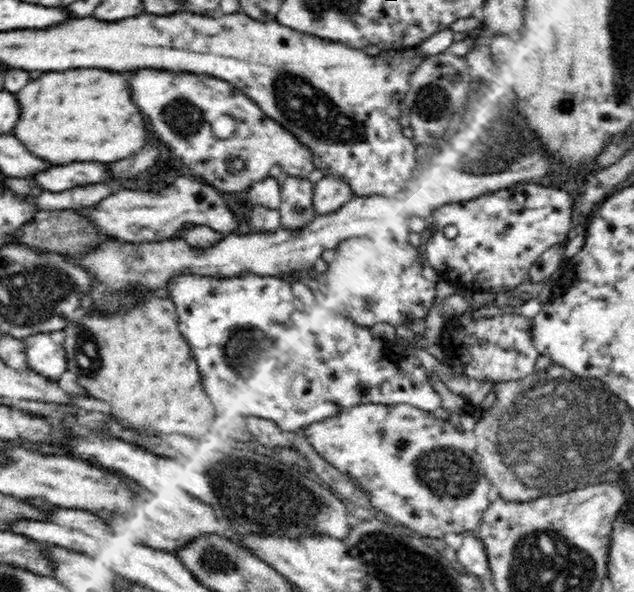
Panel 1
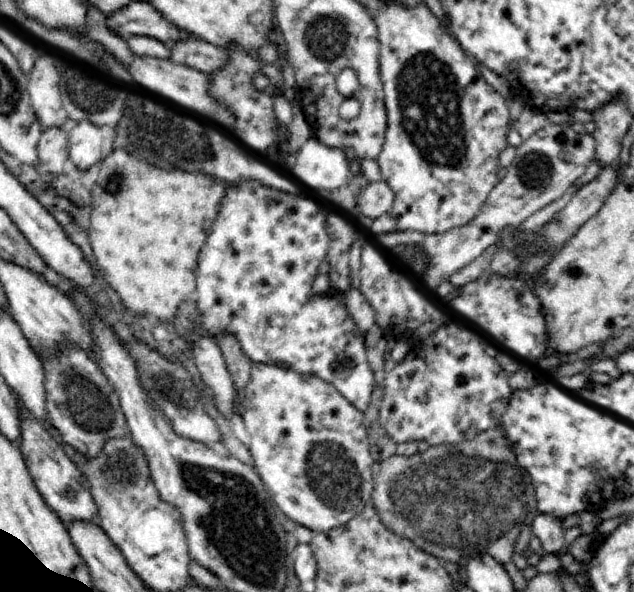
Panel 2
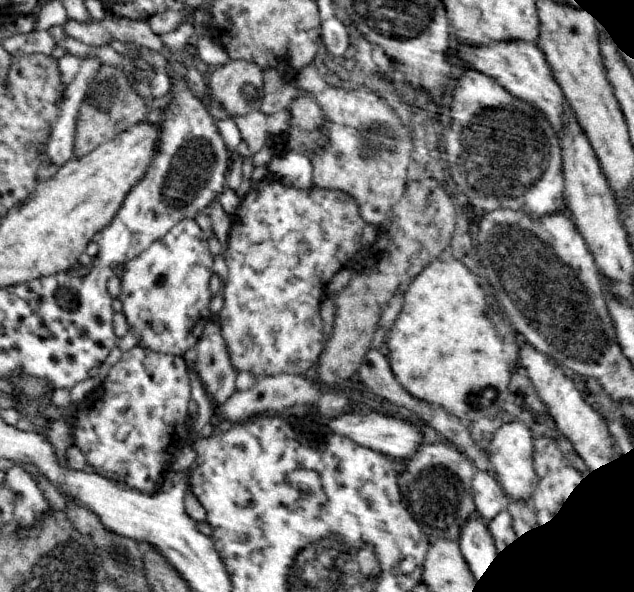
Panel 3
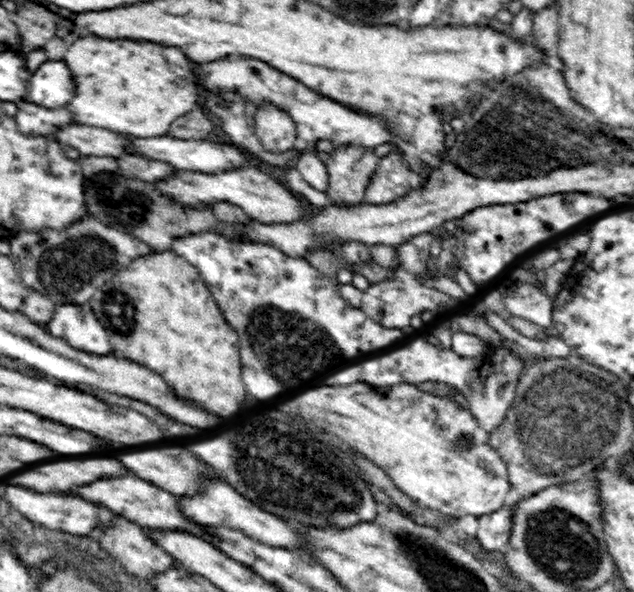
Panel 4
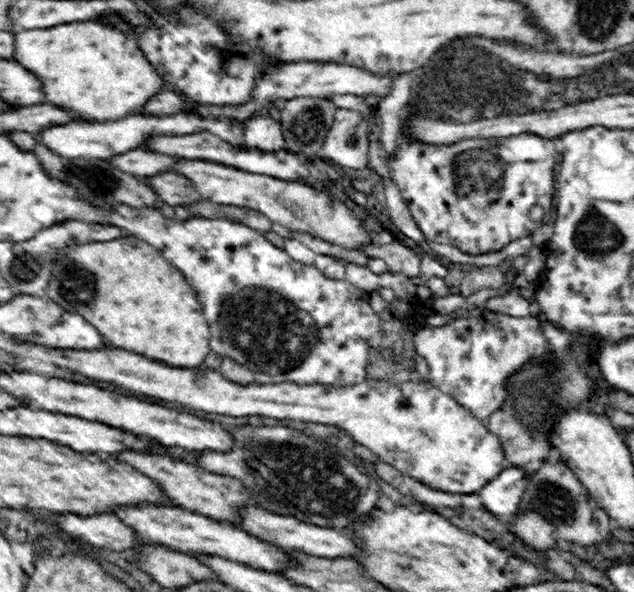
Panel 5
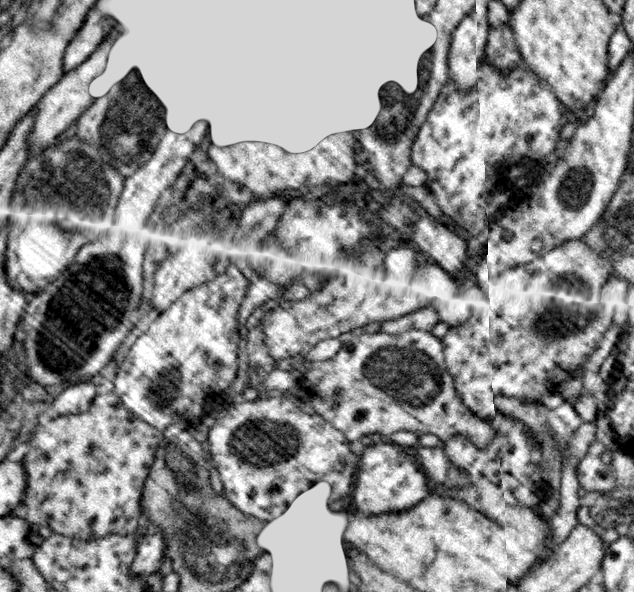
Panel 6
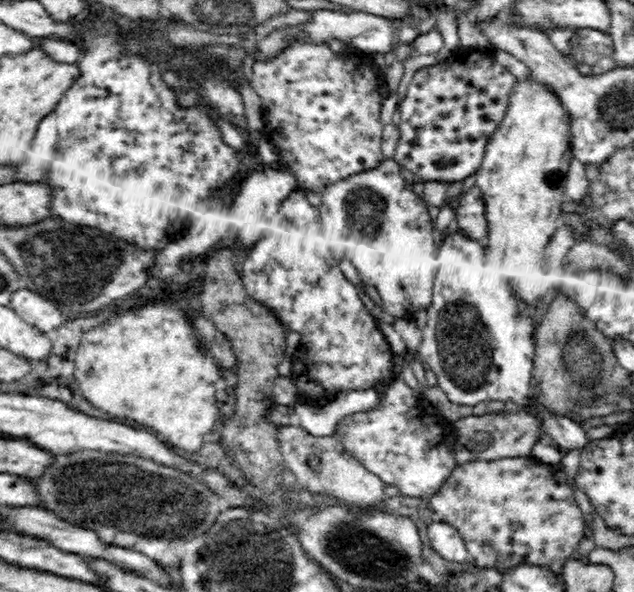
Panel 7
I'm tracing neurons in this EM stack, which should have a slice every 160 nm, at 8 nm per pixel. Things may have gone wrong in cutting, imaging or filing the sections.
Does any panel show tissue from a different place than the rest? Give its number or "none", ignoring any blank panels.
none

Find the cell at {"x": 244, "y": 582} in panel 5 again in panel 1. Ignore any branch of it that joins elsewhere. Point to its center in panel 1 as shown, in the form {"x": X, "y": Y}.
{"x": 164, "y": 573}

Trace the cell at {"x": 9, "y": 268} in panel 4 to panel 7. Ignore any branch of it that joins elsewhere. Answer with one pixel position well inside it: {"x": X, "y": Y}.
{"x": 9, "y": 331}

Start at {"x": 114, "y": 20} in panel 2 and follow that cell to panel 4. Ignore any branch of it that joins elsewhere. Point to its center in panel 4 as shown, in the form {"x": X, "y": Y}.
{"x": 203, "y": 157}

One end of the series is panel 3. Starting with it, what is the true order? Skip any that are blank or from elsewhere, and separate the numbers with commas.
3, 7, 6, 2, 1, 4, 5

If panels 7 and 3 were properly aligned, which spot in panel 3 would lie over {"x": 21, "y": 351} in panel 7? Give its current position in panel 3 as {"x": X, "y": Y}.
{"x": 523, "y": 457}

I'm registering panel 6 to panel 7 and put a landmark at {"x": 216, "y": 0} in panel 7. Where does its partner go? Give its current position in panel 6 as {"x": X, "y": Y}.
{"x": 633, "y": 237}

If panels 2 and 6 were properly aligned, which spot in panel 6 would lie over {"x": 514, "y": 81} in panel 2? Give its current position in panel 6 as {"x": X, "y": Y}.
{"x": 609, "y": 379}

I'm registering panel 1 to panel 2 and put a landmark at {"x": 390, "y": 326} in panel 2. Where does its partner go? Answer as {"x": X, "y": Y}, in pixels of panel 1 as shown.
{"x": 403, "y": 326}

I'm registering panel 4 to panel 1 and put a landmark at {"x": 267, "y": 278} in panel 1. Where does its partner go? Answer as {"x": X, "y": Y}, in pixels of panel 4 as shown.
{"x": 302, "y": 259}

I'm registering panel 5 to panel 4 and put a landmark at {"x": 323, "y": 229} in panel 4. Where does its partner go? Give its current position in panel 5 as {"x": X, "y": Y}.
{"x": 274, "y": 191}

